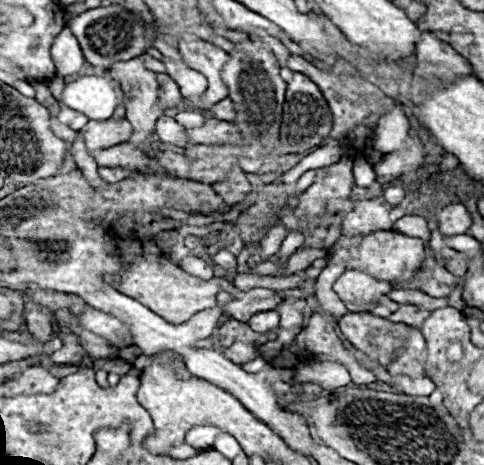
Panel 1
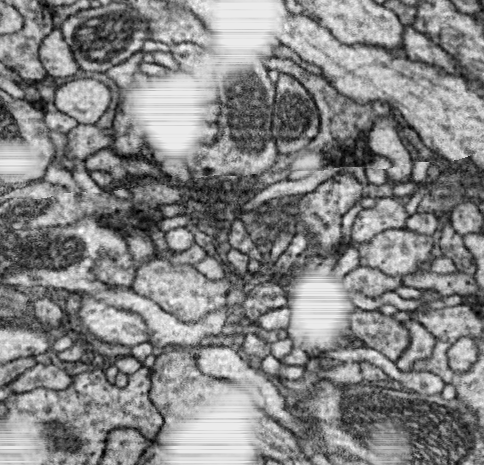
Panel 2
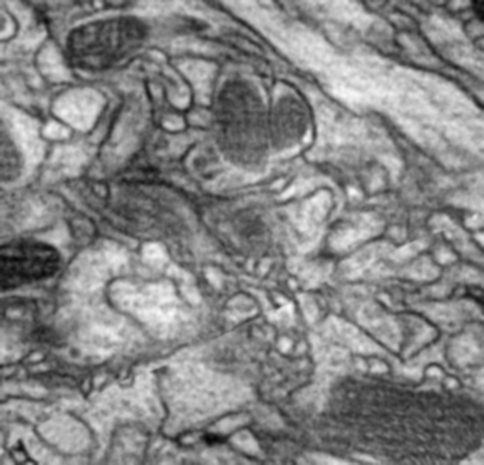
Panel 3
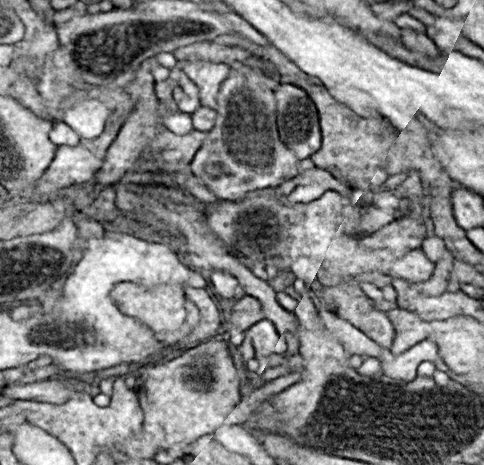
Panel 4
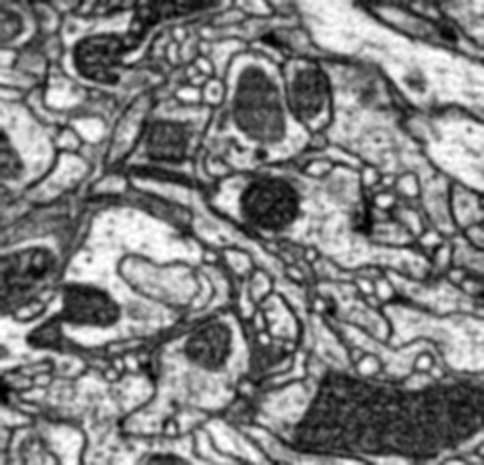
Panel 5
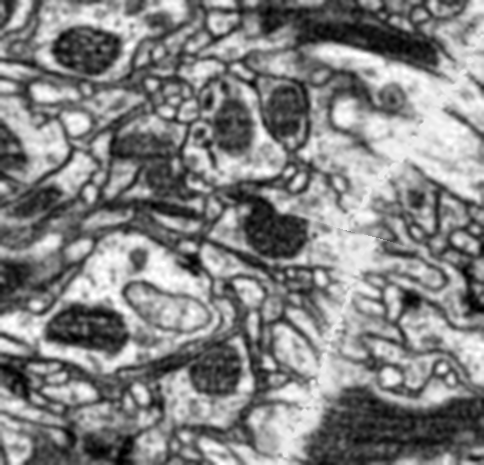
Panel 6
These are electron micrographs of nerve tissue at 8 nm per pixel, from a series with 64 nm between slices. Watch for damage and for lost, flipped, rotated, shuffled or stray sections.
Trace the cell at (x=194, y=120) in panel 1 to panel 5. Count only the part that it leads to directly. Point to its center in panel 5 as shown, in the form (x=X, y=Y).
(x=192, y=96)

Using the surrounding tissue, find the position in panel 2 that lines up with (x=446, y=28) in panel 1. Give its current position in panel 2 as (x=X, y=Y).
(x=435, y=30)

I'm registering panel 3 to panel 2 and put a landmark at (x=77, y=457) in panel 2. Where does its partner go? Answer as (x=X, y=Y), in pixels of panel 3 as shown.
(x=81, y=450)

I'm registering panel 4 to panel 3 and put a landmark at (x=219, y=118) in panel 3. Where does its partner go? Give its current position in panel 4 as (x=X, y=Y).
(x=227, y=121)

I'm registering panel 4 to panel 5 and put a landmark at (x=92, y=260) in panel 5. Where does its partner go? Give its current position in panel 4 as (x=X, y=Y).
(x=81, y=287)

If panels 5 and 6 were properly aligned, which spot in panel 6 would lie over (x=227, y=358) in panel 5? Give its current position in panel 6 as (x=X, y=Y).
(x=234, y=384)

